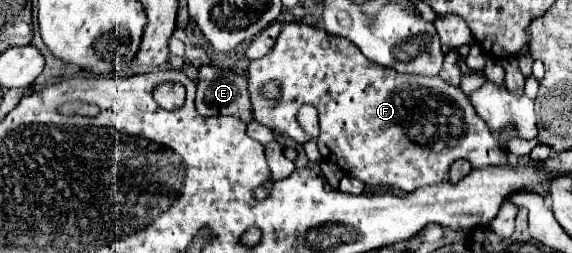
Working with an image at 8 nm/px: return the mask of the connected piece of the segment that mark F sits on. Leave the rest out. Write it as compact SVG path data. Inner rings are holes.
M283 22L275 46L263 58L249 62L249 96L253 118L259 124L277 130L301 146L309 142L309 134L297 124L295 114L301 104L313 104L319 110L321 132L317 136L317 148L323 160L337 164L347 176L359 178L365 184L389 184L403 192L413 192L419 186L445 180L449 166L459 158L471 160L473 168L507 164L505 150L497 146L497 136L487 128L477 112L473 112L473 104L469 104L469 98L461 88L447 84L439 76L405 76L393 72L393 68L373 64L351 40L329 36L321 26ZM269 80L279 80L283 84L283 96L277 106L259 94L261 84Z

